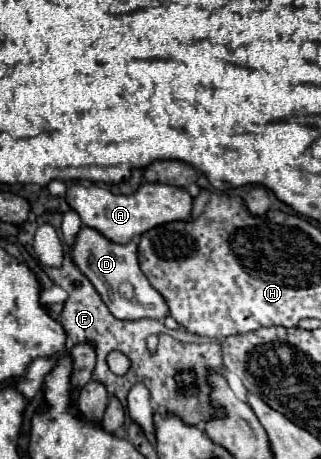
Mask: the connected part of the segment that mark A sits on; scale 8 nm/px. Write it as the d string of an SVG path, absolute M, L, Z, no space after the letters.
M72 183L66 201L80 215L84 225L102 231L102 235L114 243L128 243L132 237L140 237L144 231L156 225L190 219L194 199L188 189L162 183L142 183L132 195L116 195L98 183Z

